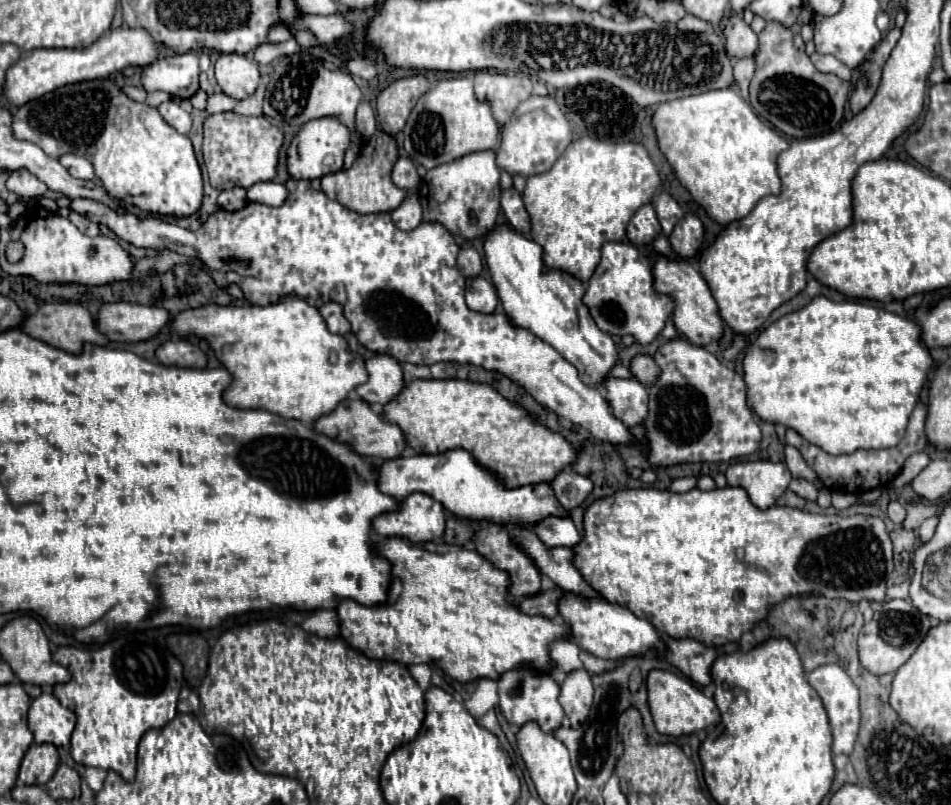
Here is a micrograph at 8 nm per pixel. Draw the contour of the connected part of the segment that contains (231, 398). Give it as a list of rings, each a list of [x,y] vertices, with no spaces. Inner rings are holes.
[[[285,297],[285,301],[281,301],[281,305],[267,305],[267,307],[203,305],[197,309],[179,311],[177,315],[173,315],[169,319],[169,327],[179,337],[195,335],[199,339],[205,339],[213,347],[213,351],[217,355],[221,355],[219,363],[233,377],[231,385],[223,391],[223,401],[237,409],[265,409],[265,411],[271,411],[285,419],[297,419],[297,421],[303,421],[305,425],[311,425],[317,417],[331,413],[337,407],[337,403],[347,397],[347,393],[351,389],[355,389],[357,385],[367,381],[363,357],[351,353],[347,341],[341,335],[329,333],[319,311],[297,297]],[[329,351],[339,353],[337,365],[331,365],[327,361]]]

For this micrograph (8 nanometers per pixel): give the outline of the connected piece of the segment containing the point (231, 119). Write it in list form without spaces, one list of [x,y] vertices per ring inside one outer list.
[[[217,113],[205,121],[203,161],[209,173],[209,181],[215,189],[243,187],[249,189],[259,181],[271,181],[275,177],[277,155],[283,145],[283,133],[267,117],[245,117],[235,113]]]

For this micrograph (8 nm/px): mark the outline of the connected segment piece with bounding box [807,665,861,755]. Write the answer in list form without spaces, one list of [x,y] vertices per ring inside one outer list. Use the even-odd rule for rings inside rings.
[[[821,665],[807,675],[807,681],[819,693],[827,709],[833,733],[833,755],[849,755],[853,751],[857,731],[861,729],[861,693],[857,693],[857,687],[853,685],[845,669],[841,669],[839,665]]]

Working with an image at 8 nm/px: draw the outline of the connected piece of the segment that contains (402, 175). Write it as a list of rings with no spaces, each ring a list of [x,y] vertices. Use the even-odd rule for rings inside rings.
[[[399,157],[393,167],[393,183],[399,189],[405,189],[407,193],[413,193],[419,189],[421,179],[417,175],[417,169],[409,157]]]

